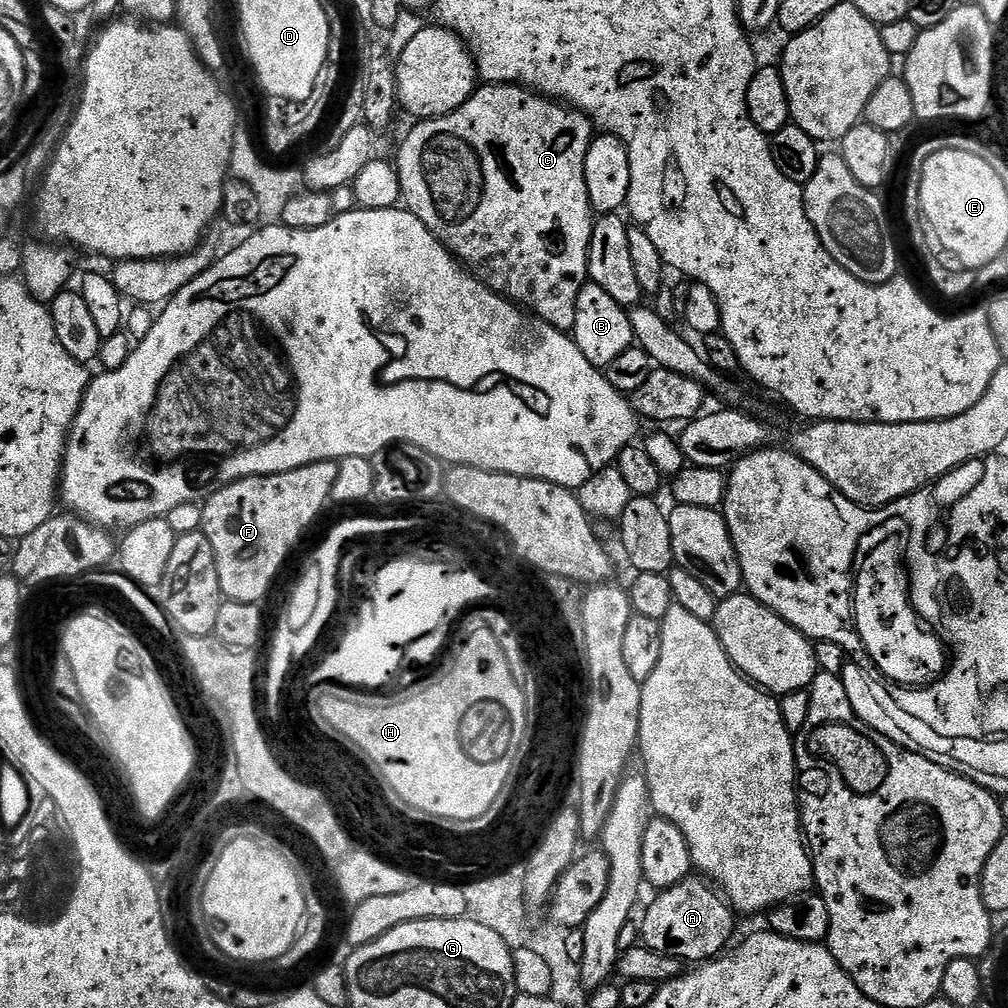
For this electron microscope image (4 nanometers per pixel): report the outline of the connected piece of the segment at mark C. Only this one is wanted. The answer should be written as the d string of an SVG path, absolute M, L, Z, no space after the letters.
M501 84L484 87L481 87L476 95L467 100L457 112L439 118L428 118L417 123L412 128L408 138L399 145L400 164L398 163L398 171L403 203L406 205L407 211L416 215L447 246L448 251L461 264L471 269L487 288L503 296L504 299L511 300L513 304L527 310L531 315L539 316L547 324L553 324L554 327L560 328L563 332L571 333L576 326L580 292L590 280L588 277L588 255L591 252L593 255L594 252L594 244L592 248L594 209L588 193L588 179L586 178L588 152L594 143L594 135L592 136L593 117L587 112L565 106L547 95L537 94L524 86Z

